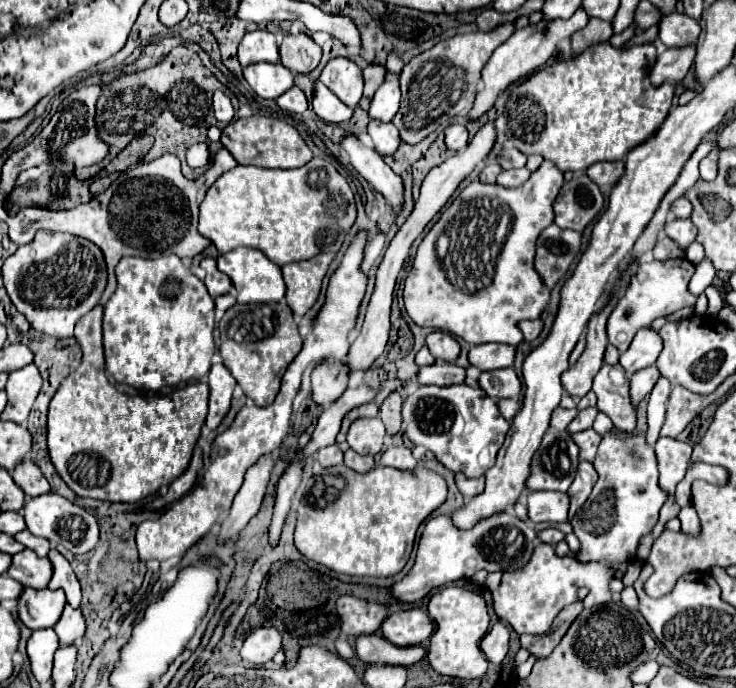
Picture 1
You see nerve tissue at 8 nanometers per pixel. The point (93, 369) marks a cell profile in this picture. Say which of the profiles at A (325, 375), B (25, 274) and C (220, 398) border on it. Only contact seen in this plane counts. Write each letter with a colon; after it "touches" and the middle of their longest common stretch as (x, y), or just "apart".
A: apart
B: touches (80, 319)
C: touches (207, 402)

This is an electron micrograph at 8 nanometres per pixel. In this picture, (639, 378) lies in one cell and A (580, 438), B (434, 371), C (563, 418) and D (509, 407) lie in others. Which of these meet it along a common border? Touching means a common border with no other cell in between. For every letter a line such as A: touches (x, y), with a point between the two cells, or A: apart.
A: apart
B: apart
C: apart
D: apart

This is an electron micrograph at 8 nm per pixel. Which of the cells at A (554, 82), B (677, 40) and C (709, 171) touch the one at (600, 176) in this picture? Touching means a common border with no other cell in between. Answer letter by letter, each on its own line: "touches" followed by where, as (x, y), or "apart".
A: touches (602, 161)
B: apart
C: apart

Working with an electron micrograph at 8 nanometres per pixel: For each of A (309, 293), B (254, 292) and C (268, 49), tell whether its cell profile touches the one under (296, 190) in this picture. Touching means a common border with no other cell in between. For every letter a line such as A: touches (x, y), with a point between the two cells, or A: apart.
A: touches (309, 258)
B: touches (253, 248)
C: apart

